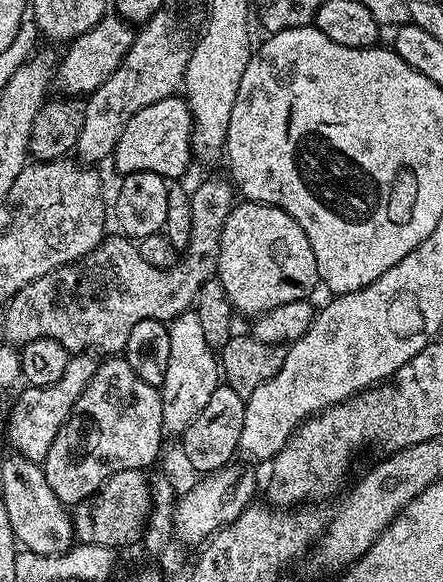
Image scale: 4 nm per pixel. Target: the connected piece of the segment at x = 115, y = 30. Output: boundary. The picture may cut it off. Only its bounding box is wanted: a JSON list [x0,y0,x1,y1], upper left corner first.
[54,16,136,96]

